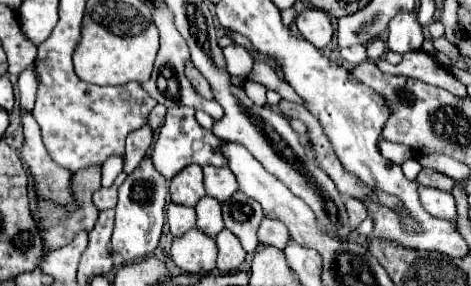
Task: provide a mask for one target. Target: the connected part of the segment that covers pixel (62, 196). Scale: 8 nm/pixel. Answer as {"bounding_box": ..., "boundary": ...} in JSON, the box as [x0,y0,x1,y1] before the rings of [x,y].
{"bounding_box":[22,113,76,209],"boundary":[[[32,113],[22,115],[24,125],[24,161],[30,167],[30,173],[34,175],[34,187],[36,195],[56,201],[58,205],[64,205],[66,209],[76,209],[76,201],[70,193],[70,177],[72,173],[56,165],[40,139],[40,127],[36,125]]]}

